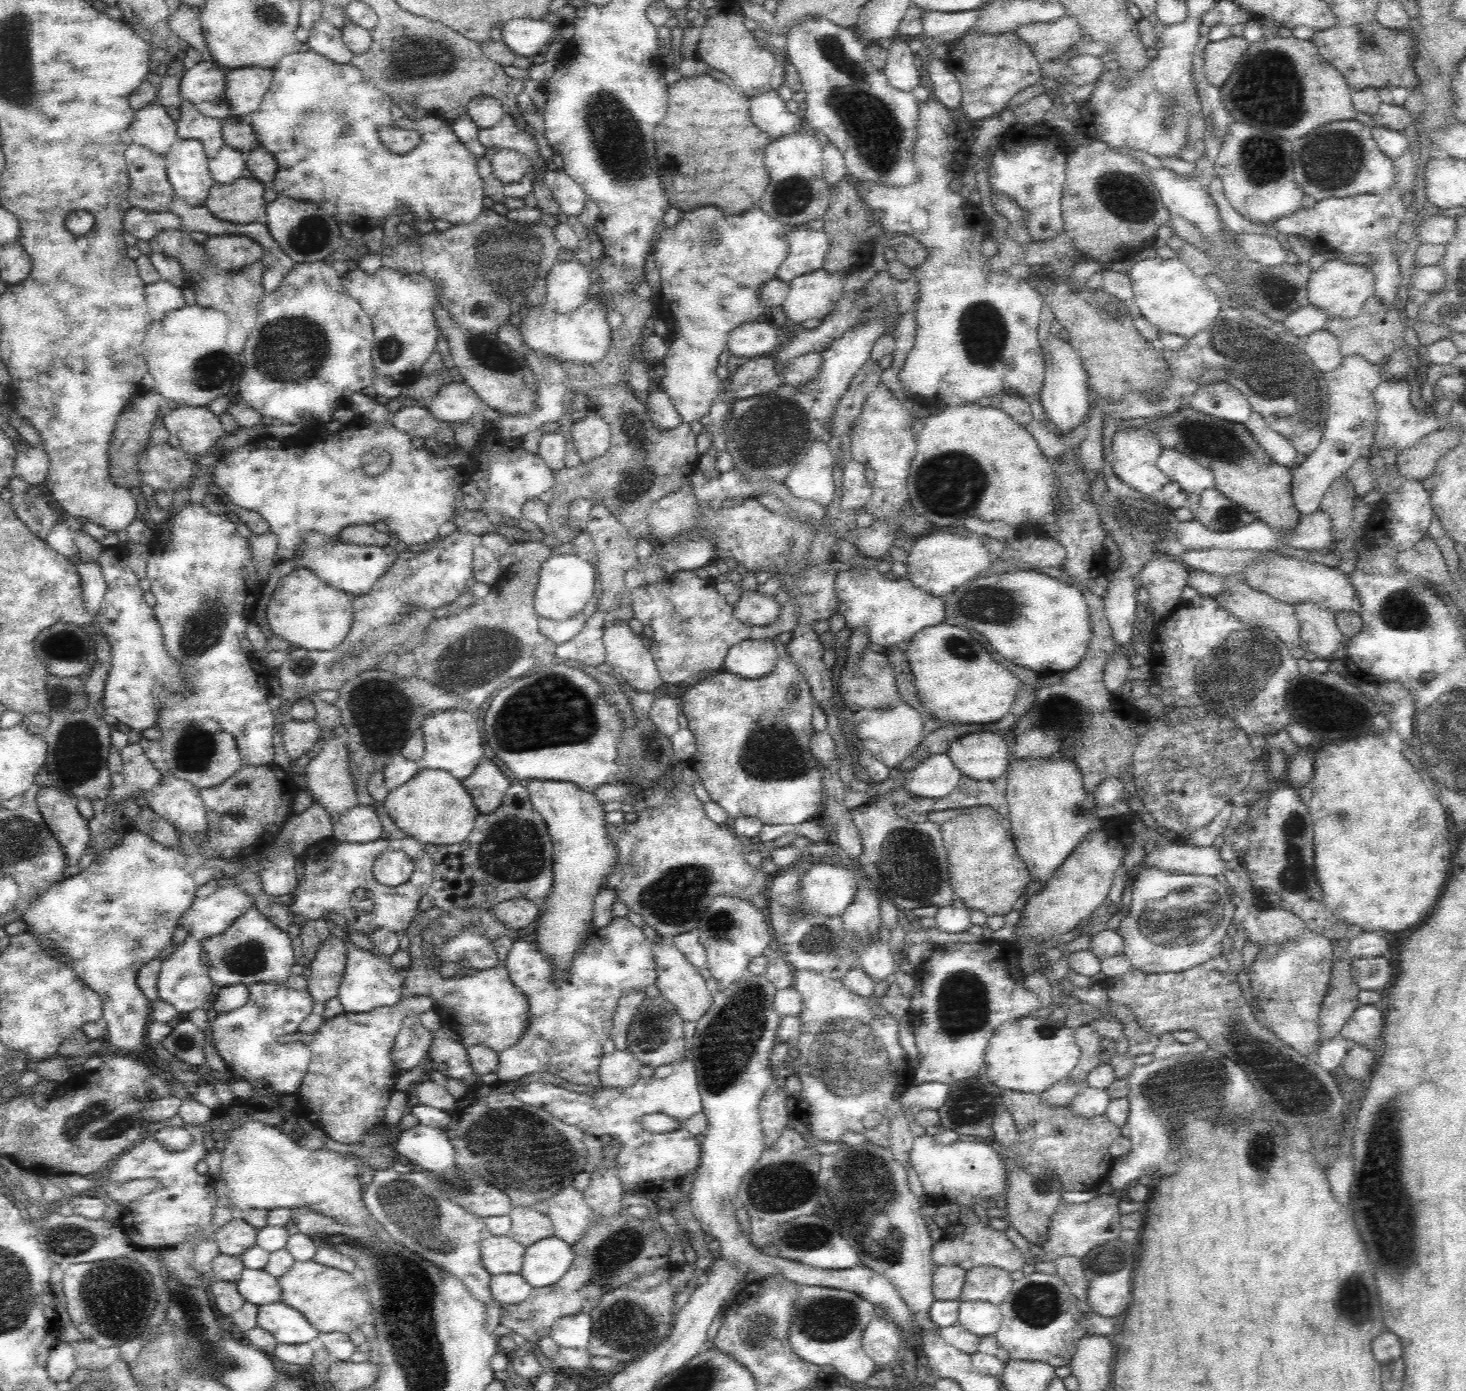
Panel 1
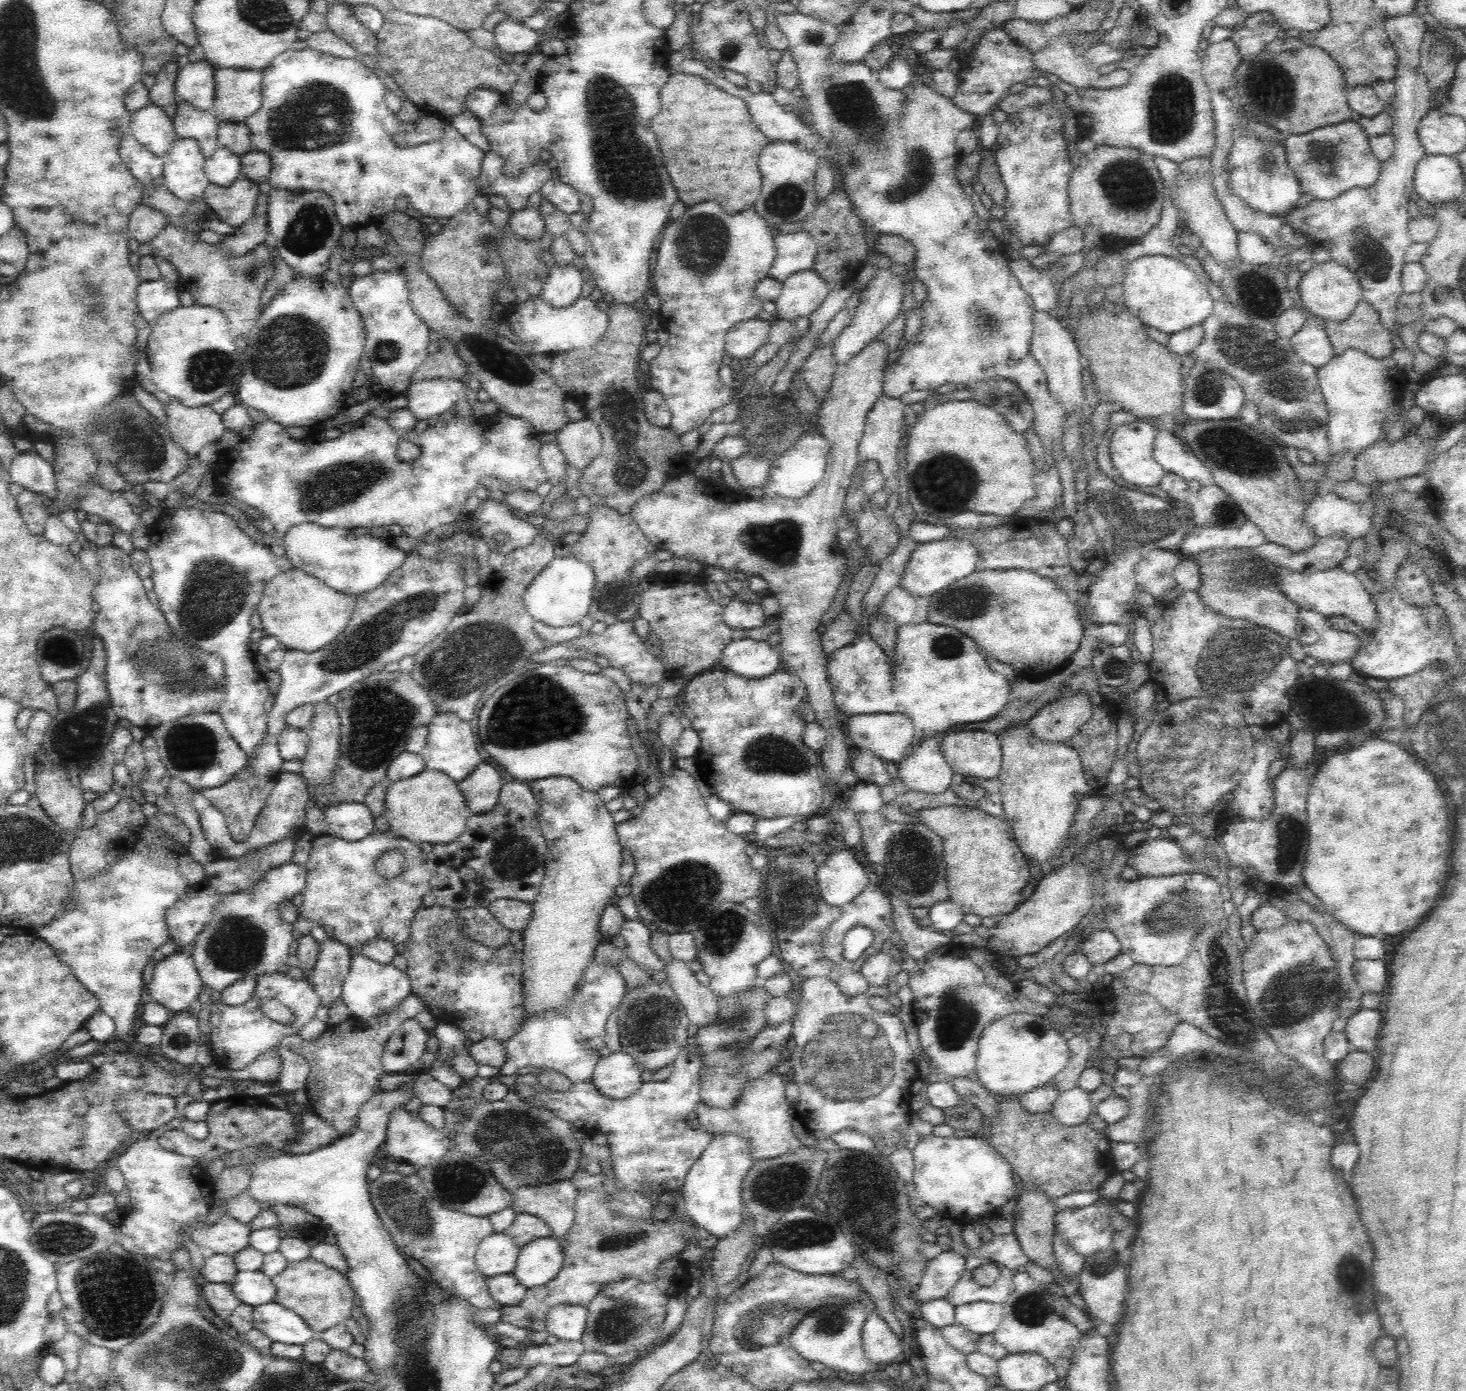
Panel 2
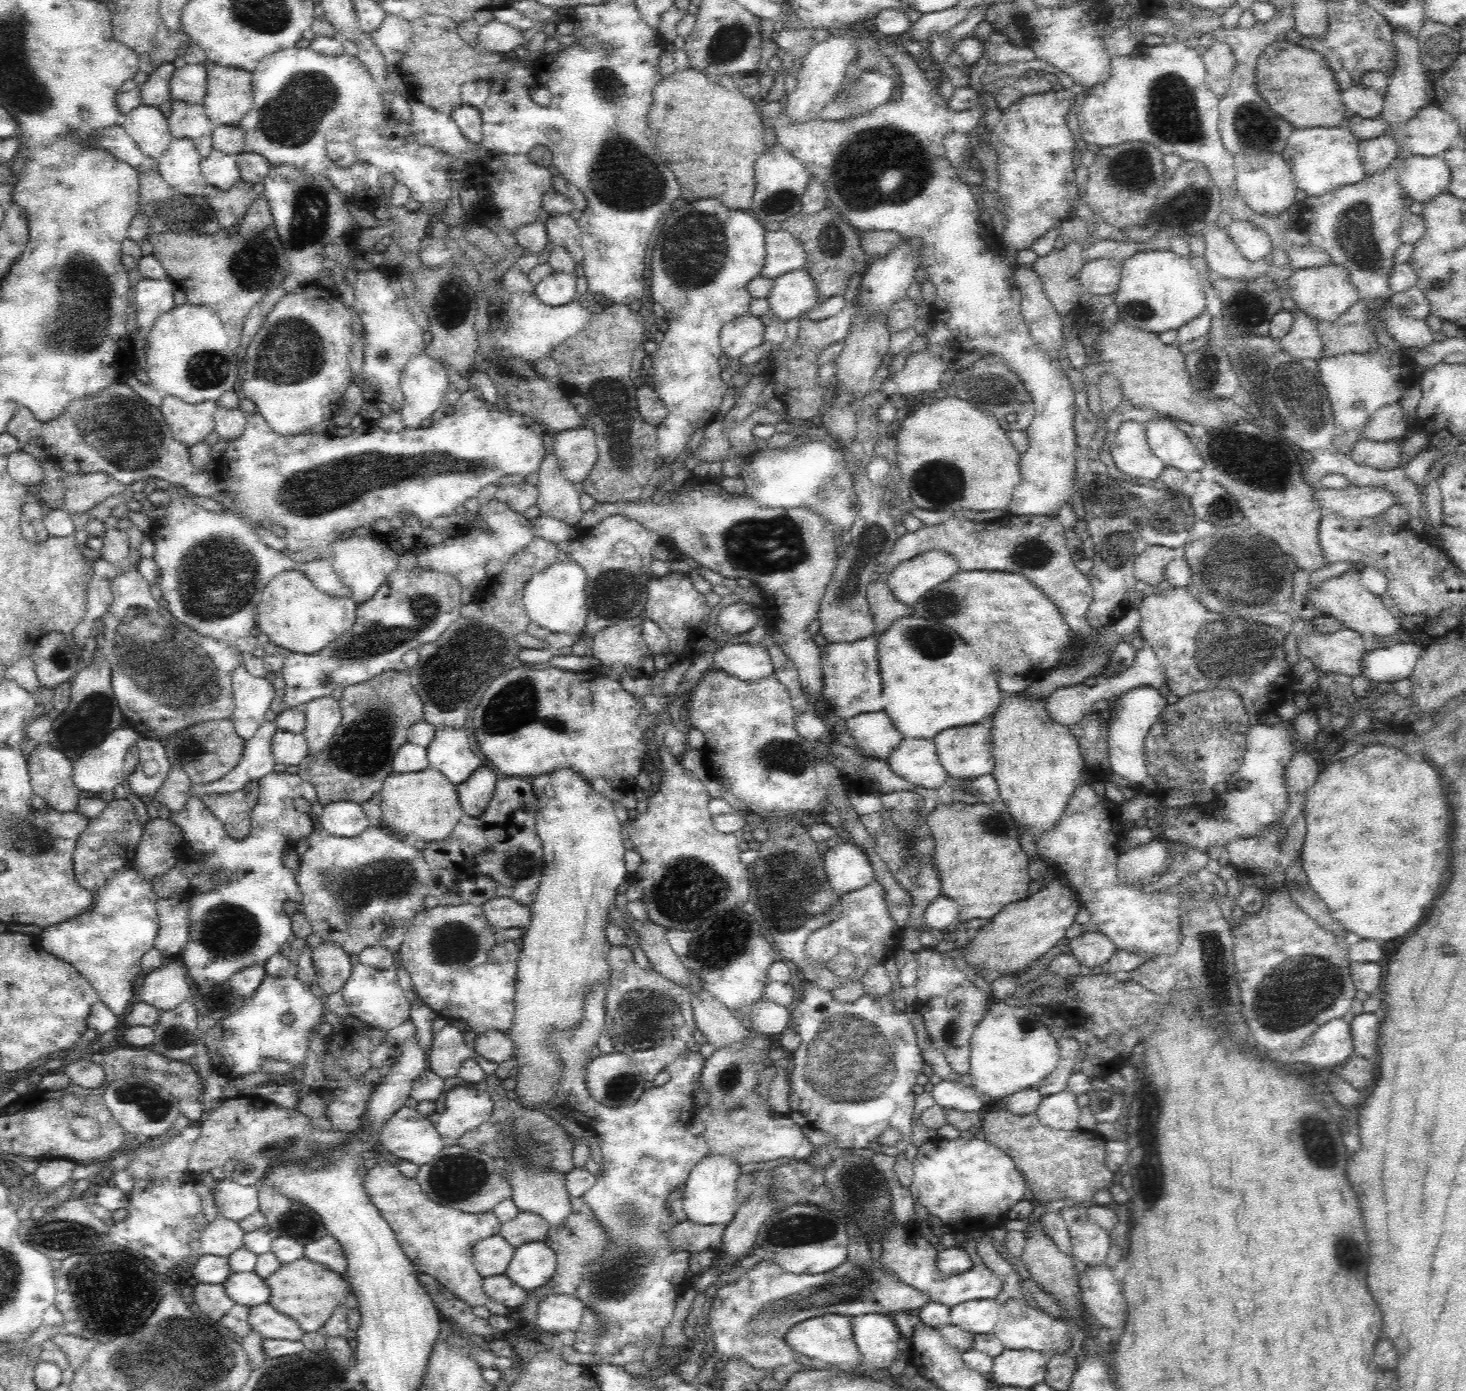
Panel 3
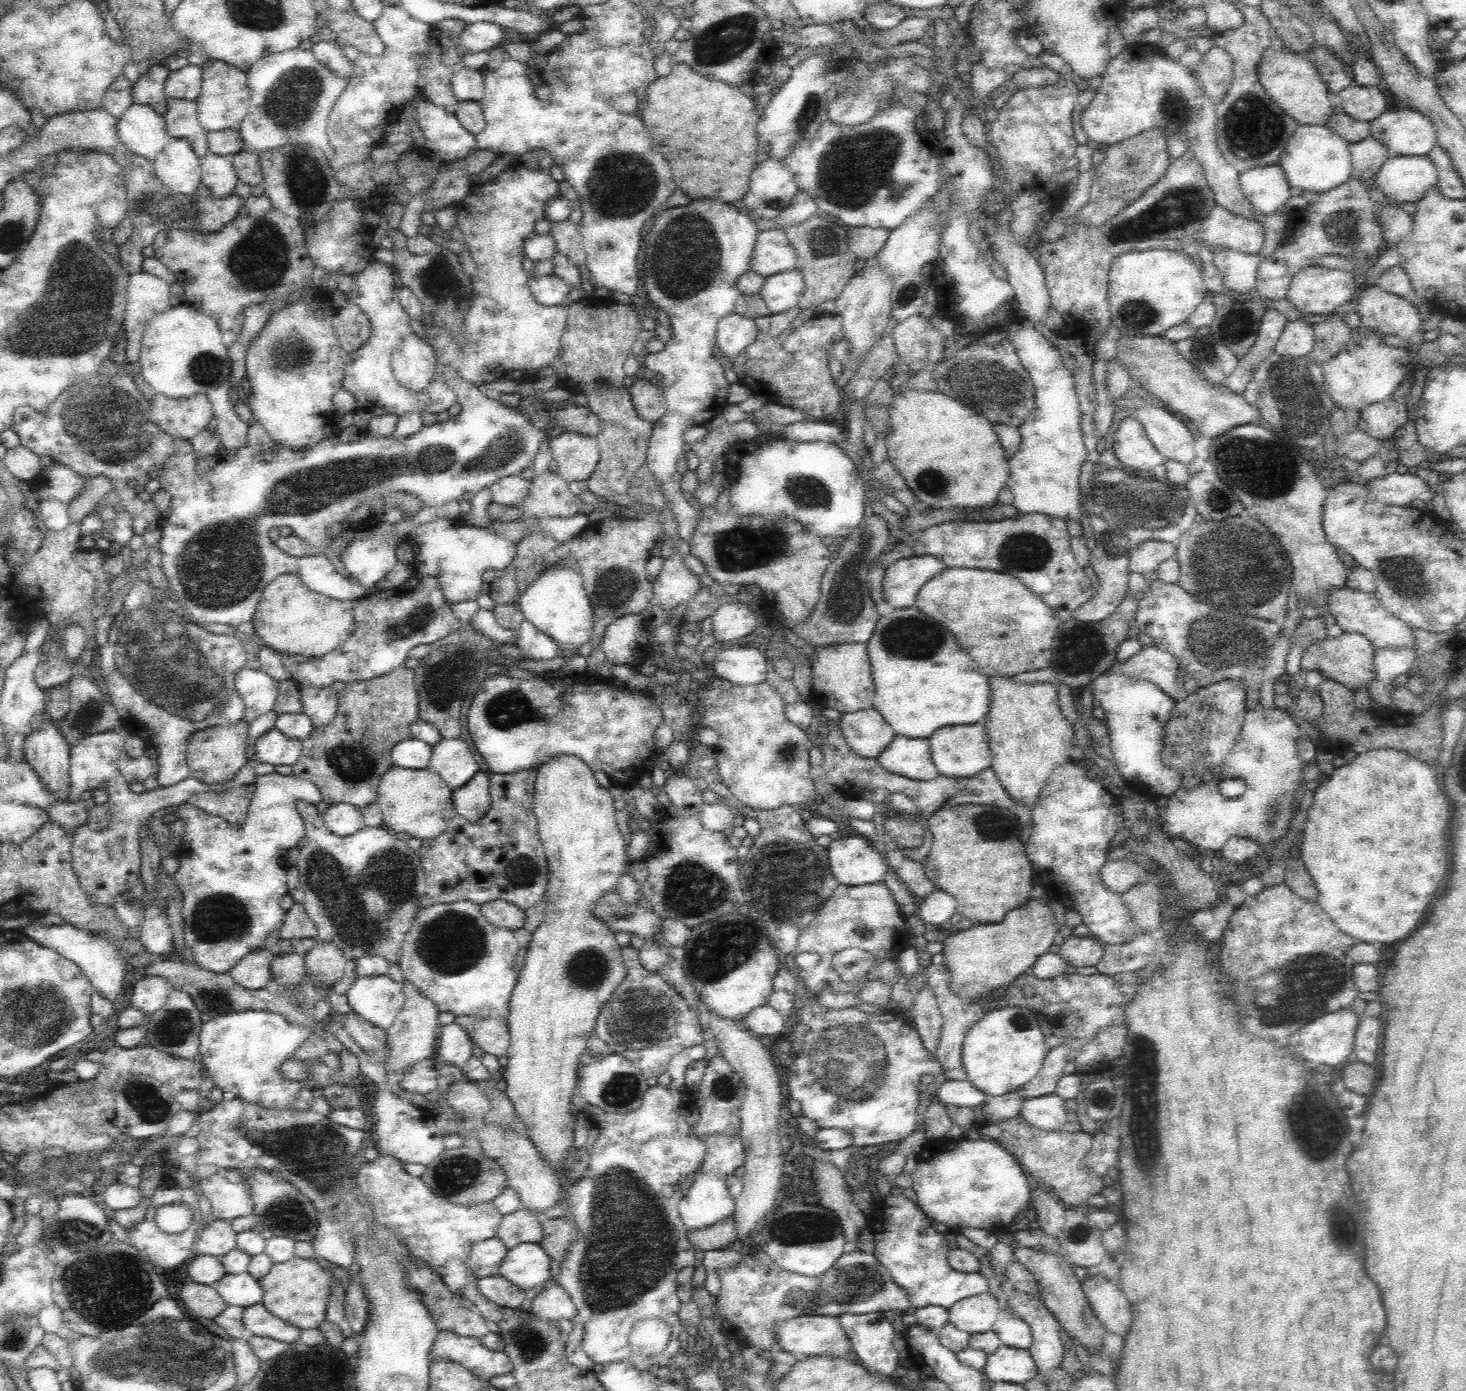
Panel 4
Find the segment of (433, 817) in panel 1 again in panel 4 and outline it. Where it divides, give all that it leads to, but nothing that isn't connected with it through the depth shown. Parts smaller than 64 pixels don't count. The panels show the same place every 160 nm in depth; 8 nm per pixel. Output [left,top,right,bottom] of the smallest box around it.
[376,765,457,840]

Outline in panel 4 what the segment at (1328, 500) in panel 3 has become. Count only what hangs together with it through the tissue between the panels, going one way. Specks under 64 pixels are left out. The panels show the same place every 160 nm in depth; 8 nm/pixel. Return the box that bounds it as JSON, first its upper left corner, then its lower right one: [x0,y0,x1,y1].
[1368,472,1439,507]

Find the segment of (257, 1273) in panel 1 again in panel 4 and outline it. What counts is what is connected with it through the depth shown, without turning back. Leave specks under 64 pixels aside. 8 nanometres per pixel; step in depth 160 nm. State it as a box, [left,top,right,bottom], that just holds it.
[214,1271,263,1306]

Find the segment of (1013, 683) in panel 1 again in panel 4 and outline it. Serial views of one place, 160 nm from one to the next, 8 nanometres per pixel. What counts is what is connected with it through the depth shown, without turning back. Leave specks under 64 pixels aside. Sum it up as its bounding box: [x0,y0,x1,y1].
[866,606,990,739]

